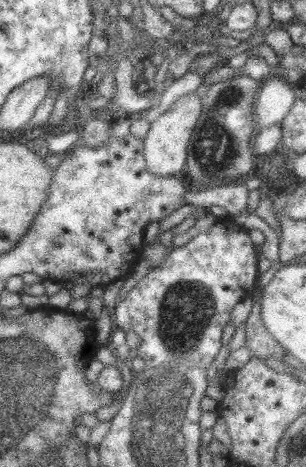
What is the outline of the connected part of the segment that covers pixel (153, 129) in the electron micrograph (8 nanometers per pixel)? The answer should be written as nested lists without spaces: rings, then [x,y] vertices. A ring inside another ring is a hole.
[[[196,92],[182,95],[171,105],[170,109],[150,124],[147,136],[144,139],[144,157],[148,171],[156,177],[184,176],[187,161],[187,148],[192,132],[202,114],[202,98]]]

